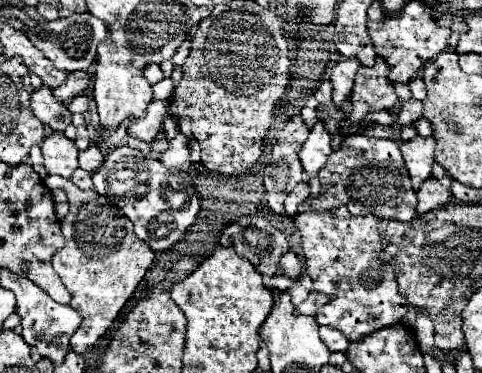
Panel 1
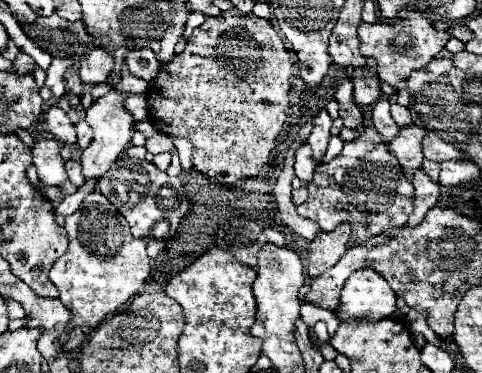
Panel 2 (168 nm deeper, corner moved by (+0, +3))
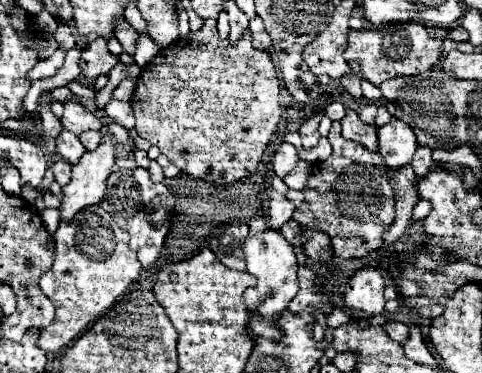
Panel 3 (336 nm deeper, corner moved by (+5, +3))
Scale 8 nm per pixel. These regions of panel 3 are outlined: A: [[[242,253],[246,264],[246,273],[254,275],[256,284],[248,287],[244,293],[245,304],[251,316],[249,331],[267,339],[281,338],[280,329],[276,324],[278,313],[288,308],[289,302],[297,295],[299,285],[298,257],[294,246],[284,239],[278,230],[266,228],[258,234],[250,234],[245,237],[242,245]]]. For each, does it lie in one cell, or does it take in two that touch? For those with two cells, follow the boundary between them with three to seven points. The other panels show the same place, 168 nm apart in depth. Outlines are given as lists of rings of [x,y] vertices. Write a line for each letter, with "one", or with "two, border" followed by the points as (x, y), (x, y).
A: one

